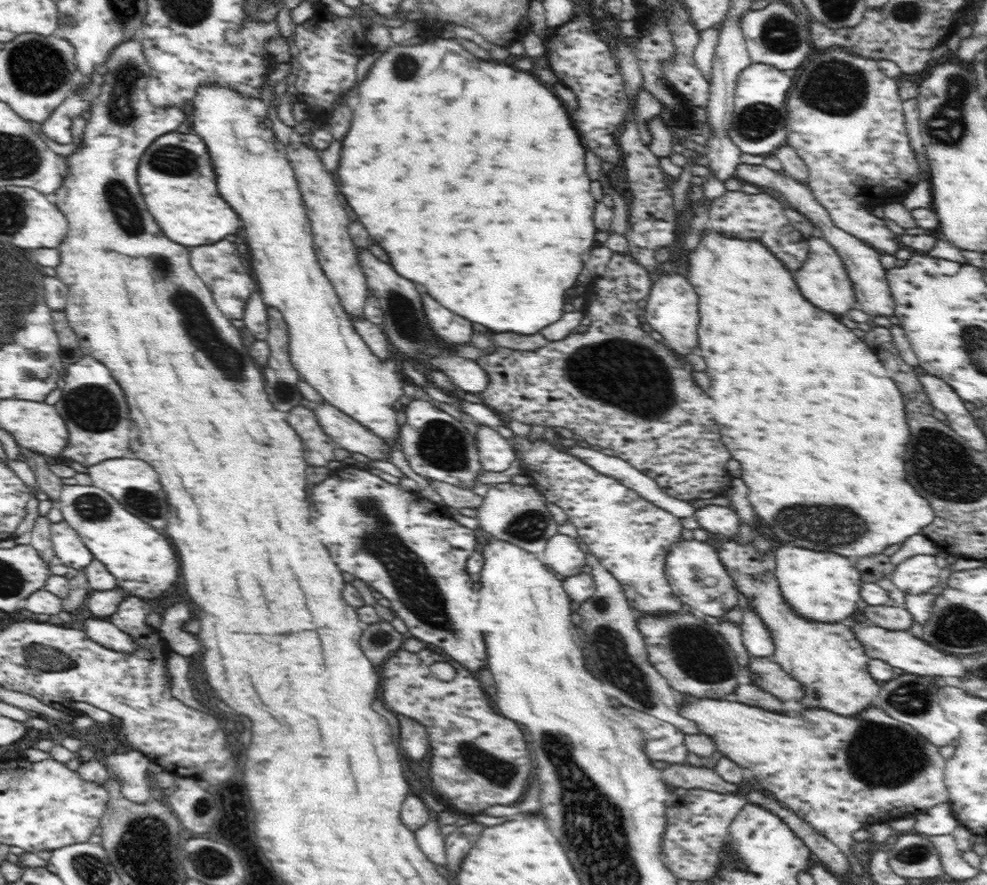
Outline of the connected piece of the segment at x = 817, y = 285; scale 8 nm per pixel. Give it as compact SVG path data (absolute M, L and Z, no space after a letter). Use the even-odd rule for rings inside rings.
M810 236L806 239L810 254L808 260L800 270L793 272L794 280L800 292L810 304L814 304L820 310L836 314L836 318L842 318L848 310L856 308L854 289L846 272L846 267L832 245L822 237Z

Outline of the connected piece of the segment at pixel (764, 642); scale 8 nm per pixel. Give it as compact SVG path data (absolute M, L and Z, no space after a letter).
M749 605L743 612L740 625L744 646L751 656L772 661L774 659L774 639L766 623L752 609L752 605Z

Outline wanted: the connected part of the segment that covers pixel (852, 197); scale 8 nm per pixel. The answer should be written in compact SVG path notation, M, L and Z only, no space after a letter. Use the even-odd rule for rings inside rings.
M838 48L826 49L826 52L818 56L826 56L826 58L810 60L808 64L804 64L792 90L788 92L786 144L794 148L808 167L810 178L807 185L811 188L814 198L830 212L836 227L878 250L886 250L888 254L894 254L900 248L898 240L886 228L884 220L872 216L872 213L866 210L866 206L868 206L868 196L874 196L876 188L878 188L878 196L880 196L880 188L882 188L882 196L888 196L890 192L910 192L922 178L920 162L916 160L916 152L910 146L906 134L903 101L898 93L898 84L893 78L885 76L880 71L877 60L848 54Z

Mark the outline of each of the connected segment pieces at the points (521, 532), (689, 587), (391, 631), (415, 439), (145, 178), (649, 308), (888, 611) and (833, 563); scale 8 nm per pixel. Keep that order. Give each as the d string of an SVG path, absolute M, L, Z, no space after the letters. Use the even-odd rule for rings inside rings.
M511 482L497 483L489 488L478 509L479 527L490 536L515 544L524 550L540 554L554 534L558 533L559 525L546 507L547 500L540 490L530 485L516 485Z
M686 538L678 544L674 543L669 550L668 556L665 556L664 572L674 594L684 602L684 606L692 608L692 612L701 616L716 618L724 617L728 610L736 606L736 587L714 546L708 544L707 541Z
M379 620L377 626L364 626L361 634L360 646L364 650L364 654L372 660L372 664L382 664L390 652L395 652L403 648L402 644L407 635L404 635L392 626L385 625L383 620Z
M413 399L406 407L406 423L401 425L399 440L402 452L410 468L418 476L448 482L458 488L472 489L476 486L478 472L482 472L476 437L473 428L459 422L446 412L436 408L433 402Z
M178 131L159 136L144 151L137 172L148 212L168 240L182 246L204 246L236 234L242 226L238 214L218 194L214 165L200 136Z
M678 273L655 274L646 299L647 305L642 314L653 330L662 334L664 344L682 358L688 353L696 352L699 346L699 296L690 281Z
M868 605L864 610L864 615L874 625L891 631L909 631L914 624L915 618L904 606Z
M778 544L775 550L775 576L782 598L796 614L810 622L842 622L856 610L856 602L861 599L860 587L864 583L856 563L850 558L810 550L801 546Z

